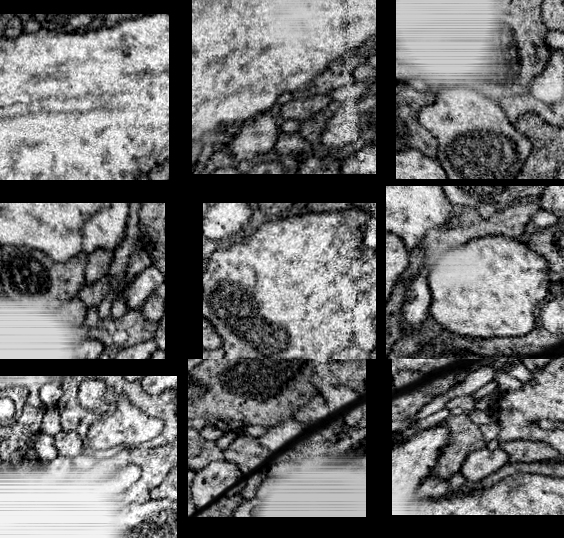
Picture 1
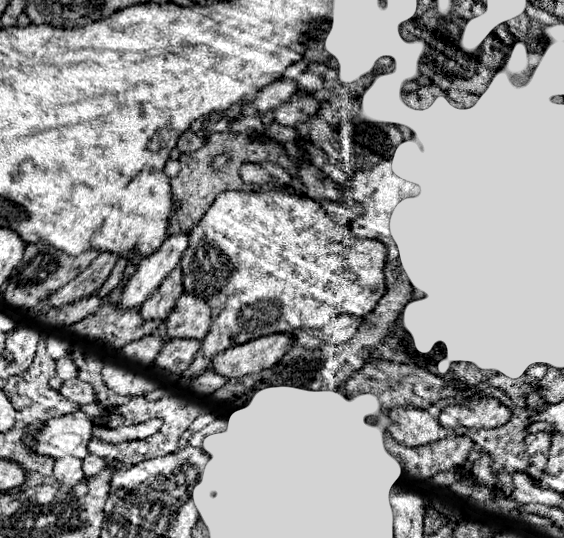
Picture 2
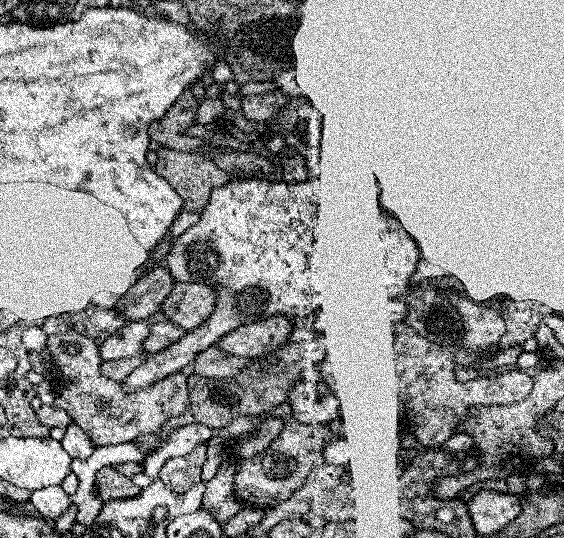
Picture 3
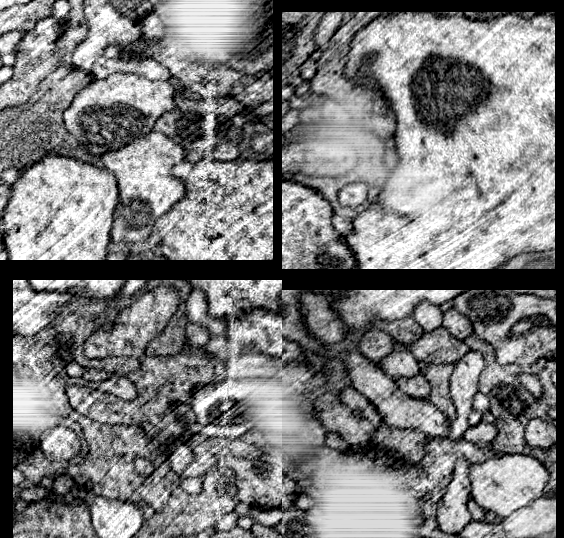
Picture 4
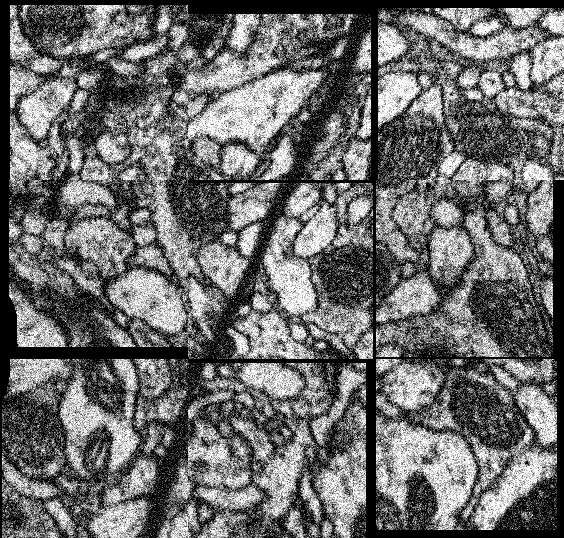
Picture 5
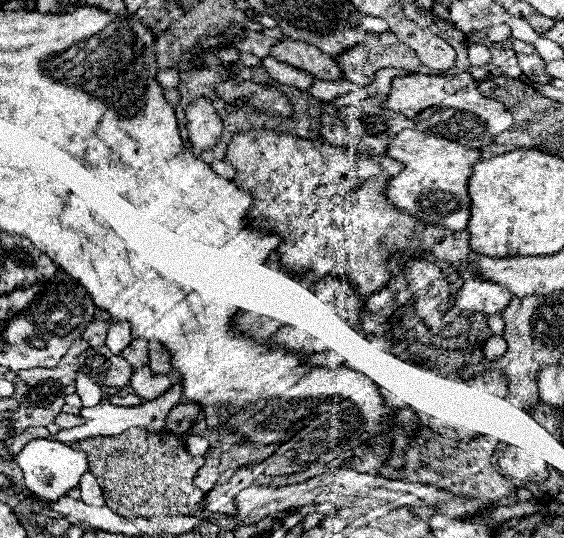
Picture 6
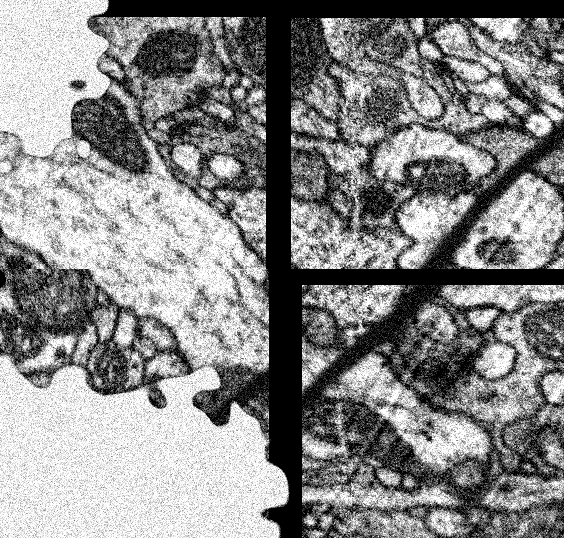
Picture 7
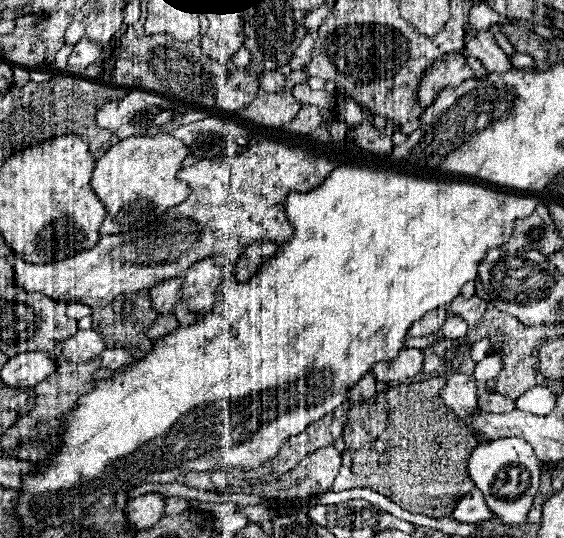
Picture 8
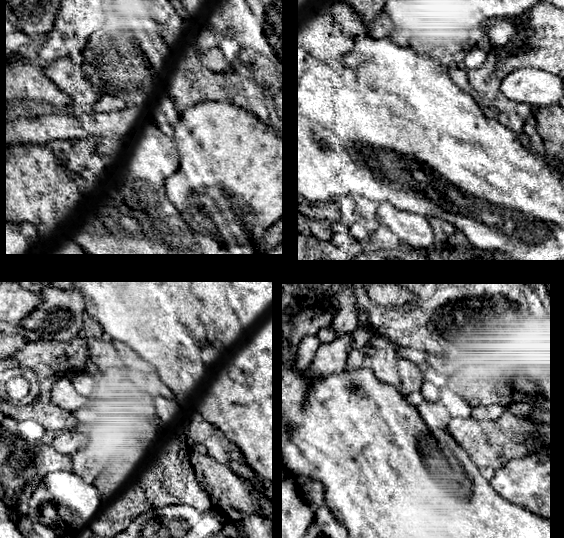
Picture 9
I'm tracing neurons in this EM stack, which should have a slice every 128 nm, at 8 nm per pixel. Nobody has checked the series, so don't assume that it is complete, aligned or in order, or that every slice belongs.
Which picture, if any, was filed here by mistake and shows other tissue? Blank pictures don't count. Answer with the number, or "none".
5

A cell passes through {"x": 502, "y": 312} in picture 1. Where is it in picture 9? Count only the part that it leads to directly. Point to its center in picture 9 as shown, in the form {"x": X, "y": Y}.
{"x": 236, "y": 178}

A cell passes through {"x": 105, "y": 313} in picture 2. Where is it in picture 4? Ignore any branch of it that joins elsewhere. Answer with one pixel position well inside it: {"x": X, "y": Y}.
{"x": 440, "y": 347}

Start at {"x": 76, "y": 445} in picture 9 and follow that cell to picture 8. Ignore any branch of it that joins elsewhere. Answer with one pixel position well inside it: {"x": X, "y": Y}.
{"x": 492, "y": 402}

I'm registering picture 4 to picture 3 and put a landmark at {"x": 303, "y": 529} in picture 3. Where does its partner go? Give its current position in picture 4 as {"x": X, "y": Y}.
{"x": 234, "y": 533}

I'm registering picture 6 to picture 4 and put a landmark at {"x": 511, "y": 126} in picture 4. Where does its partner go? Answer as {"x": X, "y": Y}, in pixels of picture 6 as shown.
{"x": 56, "y": 99}

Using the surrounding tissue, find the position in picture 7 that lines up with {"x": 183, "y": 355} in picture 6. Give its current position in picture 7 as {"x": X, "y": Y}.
{"x": 195, "y": 326}

